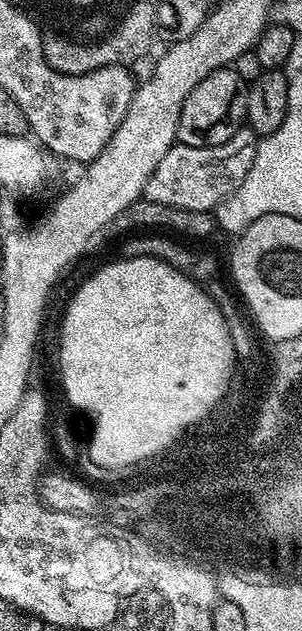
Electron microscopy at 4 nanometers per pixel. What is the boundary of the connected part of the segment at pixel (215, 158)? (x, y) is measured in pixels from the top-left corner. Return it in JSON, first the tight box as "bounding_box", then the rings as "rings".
{"bounding_box":[143,129,258,211],"rings":[[[241,129],[222,145],[195,147],[177,142],[158,161],[158,169],[146,181],[143,198],[153,203],[187,211],[212,211],[246,177],[254,161],[258,136],[251,129]]]}

